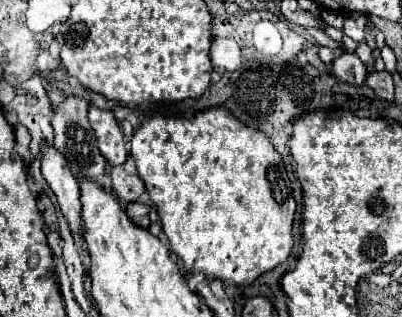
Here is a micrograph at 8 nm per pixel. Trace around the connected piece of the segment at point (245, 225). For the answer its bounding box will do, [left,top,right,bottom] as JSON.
[130,107,296,285]

